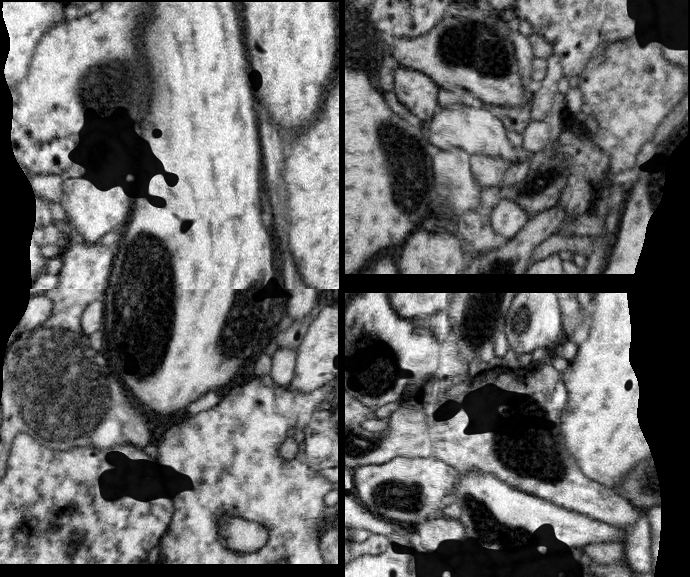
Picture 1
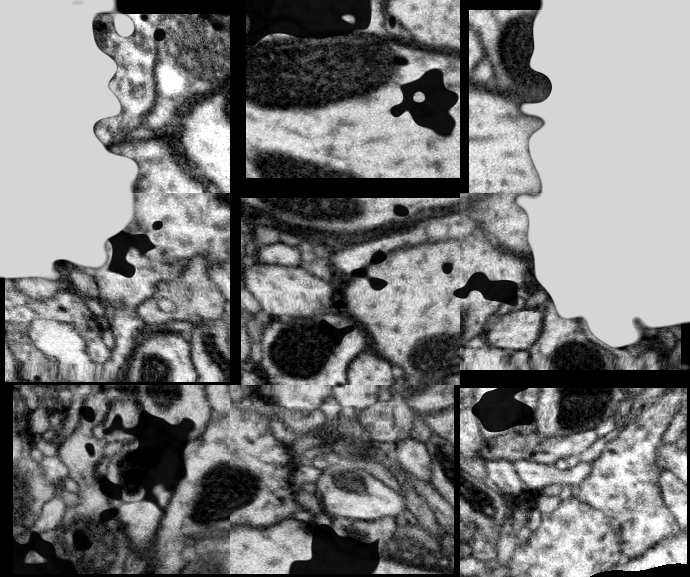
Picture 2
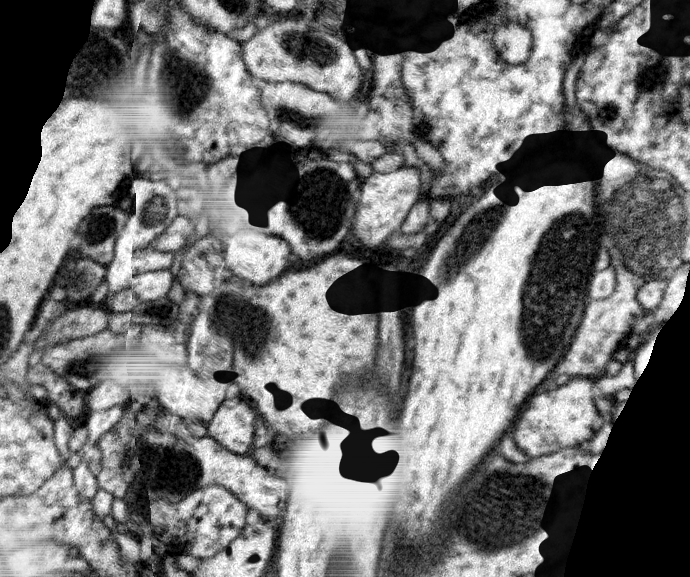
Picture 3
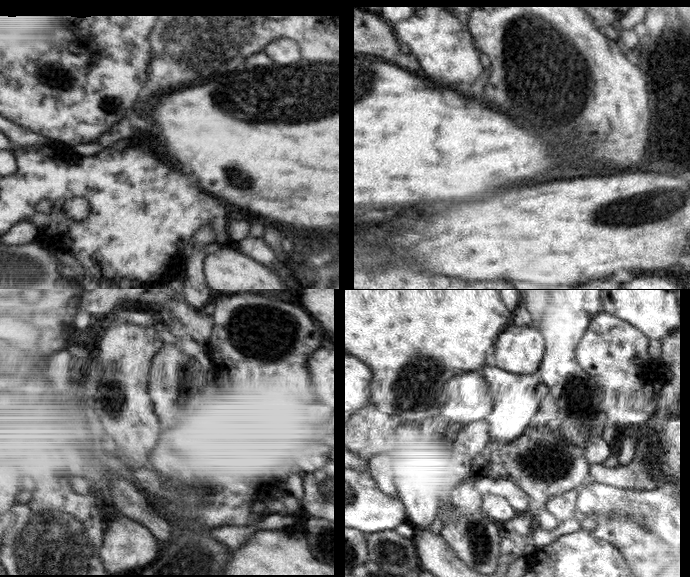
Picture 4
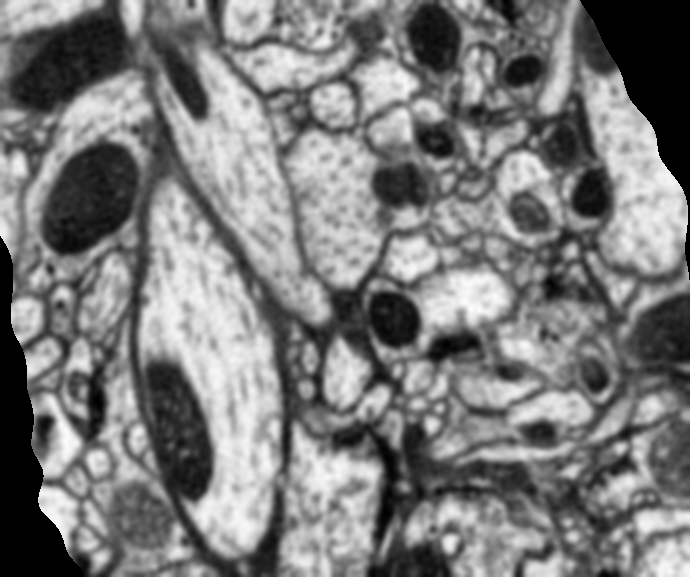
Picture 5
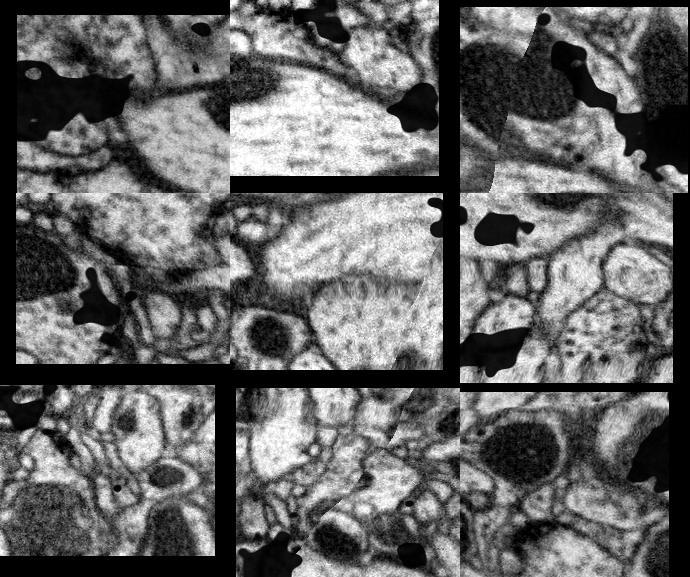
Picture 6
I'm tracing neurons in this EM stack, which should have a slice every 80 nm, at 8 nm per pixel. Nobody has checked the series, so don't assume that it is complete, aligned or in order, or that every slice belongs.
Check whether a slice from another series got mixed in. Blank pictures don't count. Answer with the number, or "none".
none

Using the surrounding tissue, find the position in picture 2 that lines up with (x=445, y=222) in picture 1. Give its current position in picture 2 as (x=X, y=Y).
(x=389, y=387)

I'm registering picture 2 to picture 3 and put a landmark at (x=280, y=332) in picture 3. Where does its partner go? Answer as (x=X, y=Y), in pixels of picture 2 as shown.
(x=428, y=335)

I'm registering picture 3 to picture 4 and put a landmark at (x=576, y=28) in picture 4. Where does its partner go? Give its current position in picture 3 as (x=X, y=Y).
(x=529, y=548)

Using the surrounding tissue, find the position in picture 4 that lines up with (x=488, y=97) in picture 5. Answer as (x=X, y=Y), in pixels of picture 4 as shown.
(x=464, y=500)

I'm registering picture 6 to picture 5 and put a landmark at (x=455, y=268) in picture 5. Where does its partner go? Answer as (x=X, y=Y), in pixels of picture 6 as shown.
(x=313, y=435)

